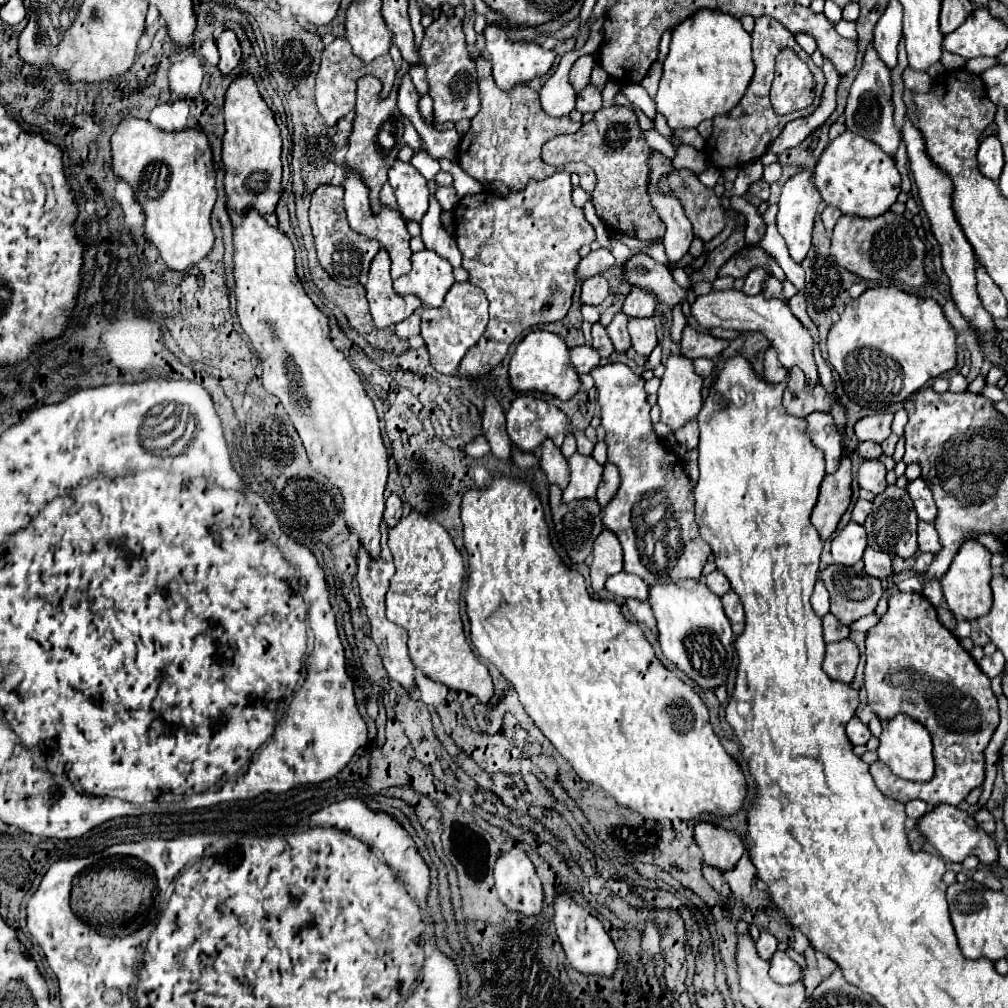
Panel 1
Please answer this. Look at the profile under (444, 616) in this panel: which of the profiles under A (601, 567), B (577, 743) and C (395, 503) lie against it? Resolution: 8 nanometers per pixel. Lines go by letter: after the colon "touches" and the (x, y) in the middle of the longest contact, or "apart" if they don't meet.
A: apart
B: touches (476, 653)
C: touches (397, 524)

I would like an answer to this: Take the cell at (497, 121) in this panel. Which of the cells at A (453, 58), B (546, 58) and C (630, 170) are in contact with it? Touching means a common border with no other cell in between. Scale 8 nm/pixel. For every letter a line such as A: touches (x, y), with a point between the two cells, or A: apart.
A: touches (478, 88)
B: touches (495, 80)
C: touches (551, 139)

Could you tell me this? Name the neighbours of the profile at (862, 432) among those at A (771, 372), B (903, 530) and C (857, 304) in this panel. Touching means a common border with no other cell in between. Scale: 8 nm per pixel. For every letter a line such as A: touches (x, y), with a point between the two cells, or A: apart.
A: apart
B: apart
C: touches (877, 411)

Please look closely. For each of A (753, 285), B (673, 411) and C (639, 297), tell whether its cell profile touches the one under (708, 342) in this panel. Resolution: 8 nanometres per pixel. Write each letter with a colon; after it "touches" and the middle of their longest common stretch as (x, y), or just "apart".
A: apart
B: touches (685, 356)
C: apart

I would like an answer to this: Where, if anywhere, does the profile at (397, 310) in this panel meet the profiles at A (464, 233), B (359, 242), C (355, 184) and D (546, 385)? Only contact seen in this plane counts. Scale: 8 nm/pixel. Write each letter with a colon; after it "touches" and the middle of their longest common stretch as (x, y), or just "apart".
A: apart
B: touches (369, 266)
C: touches (390, 262)
D: apart

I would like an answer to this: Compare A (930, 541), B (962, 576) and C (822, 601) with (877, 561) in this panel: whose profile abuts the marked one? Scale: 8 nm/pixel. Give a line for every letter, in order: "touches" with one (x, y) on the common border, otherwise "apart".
A: apart
B: apart
C: apart

